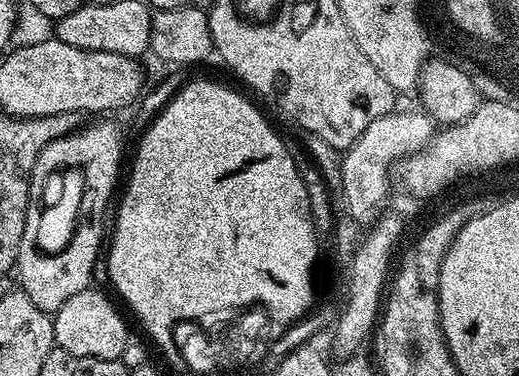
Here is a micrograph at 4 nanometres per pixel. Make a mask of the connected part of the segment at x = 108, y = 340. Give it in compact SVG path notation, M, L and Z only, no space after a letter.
M91 286L80 290L80 294L72 294L72 298L68 298L68 302L64 302L64 306L53 313L55 345L80 358L121 360L128 343L126 324L118 313L119 305L114 305L104 293L97 292L96 288Z

